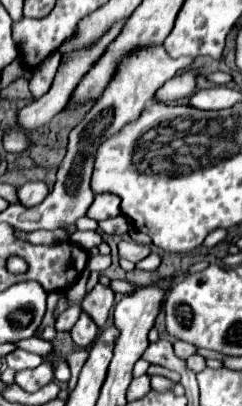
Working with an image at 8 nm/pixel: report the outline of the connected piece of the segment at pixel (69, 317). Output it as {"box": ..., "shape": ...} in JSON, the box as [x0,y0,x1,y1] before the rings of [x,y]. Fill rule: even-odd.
{"box":[55,304,81,332],"shape":[[[73,304],[73,306],[69,306],[59,318],[57,318],[57,324],[55,324],[55,328],[59,330],[59,332],[65,332],[65,330],[71,330],[73,328],[73,324],[79,320],[79,314],[81,314],[81,306],[79,304]]]}

